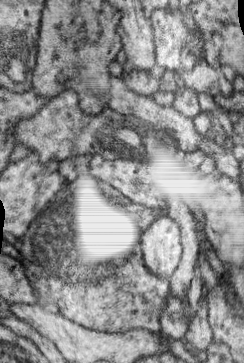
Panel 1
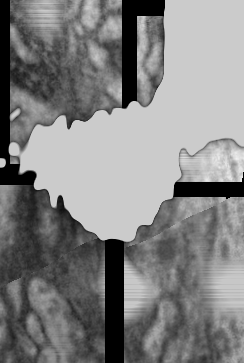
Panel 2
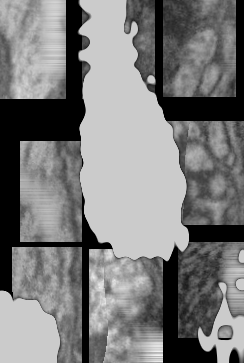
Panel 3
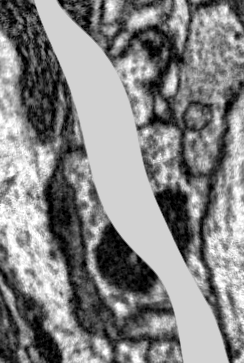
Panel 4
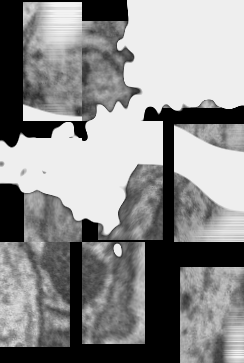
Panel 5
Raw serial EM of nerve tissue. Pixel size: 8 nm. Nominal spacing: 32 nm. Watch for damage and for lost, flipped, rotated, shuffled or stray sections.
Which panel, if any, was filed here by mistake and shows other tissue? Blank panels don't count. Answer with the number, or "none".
1

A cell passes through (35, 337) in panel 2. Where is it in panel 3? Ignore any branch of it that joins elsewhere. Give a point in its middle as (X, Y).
(210, 78)

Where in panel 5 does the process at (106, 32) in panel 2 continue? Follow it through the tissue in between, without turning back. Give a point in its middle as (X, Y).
(96, 41)

